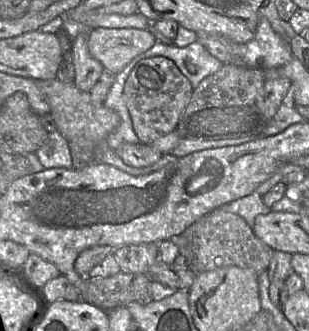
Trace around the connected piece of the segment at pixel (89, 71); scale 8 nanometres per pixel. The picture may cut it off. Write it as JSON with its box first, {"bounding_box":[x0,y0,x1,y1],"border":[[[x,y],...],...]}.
{"bounding_box":[72,31,104,92],"border":[[[87,31],[79,33],[72,42],[74,81],[73,84],[83,92],[89,92],[100,78],[104,68],[88,50]]]}

